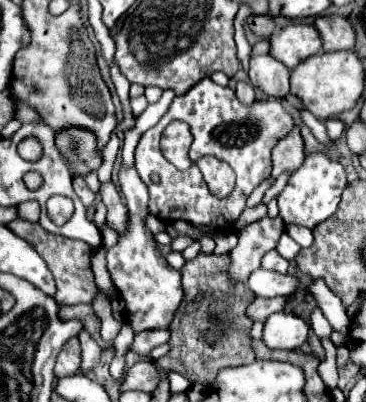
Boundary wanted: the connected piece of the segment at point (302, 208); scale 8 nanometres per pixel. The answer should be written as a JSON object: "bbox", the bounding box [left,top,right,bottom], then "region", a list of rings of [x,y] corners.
{"bbox":[279,157,347,227],"region":[[[307,157],[301,169],[293,173],[285,185],[285,189],[279,193],[279,215],[283,223],[287,225],[303,225],[303,227],[315,227],[321,221],[329,219],[341,201],[341,193],[347,185],[345,171],[337,161],[331,161],[329,157]]]}

